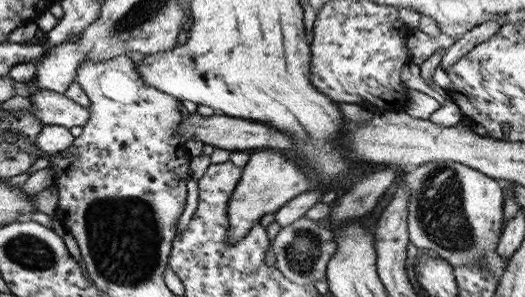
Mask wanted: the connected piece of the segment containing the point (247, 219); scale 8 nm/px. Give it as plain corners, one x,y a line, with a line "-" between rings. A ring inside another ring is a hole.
262,150
249,155
247,164
241,168
240,179
231,193
226,208
229,221
228,245
244,237
249,227
264,214
274,213
294,196
309,188
307,176
283,154
272,150

